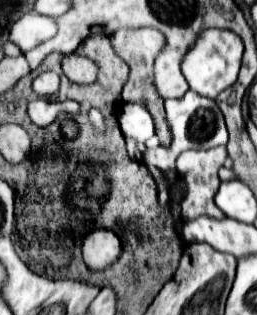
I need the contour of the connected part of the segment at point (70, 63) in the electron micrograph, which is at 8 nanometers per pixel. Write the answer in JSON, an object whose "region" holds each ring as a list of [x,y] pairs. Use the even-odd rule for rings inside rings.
{"region":[[[69,54],[63,58],[63,72],[71,82],[89,84],[95,80],[95,64],[77,54]]]}

